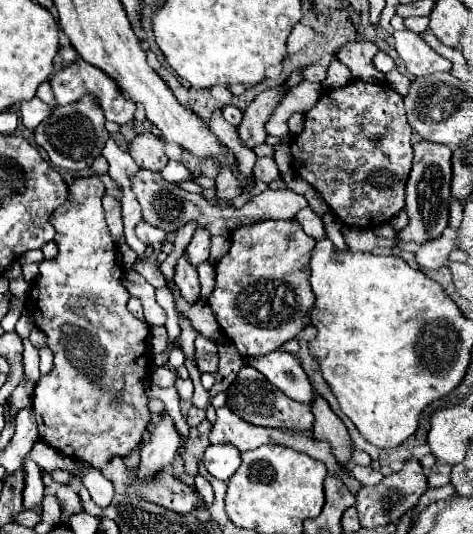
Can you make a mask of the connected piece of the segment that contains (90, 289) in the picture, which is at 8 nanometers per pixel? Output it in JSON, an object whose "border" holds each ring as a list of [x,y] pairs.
{"border":[[[96,176],[76,178],[68,192],[68,200],[50,216],[50,224],[56,230],[54,242],[58,244],[58,256],[40,264],[40,276],[32,284],[26,300],[26,308],[36,326],[46,334],[46,346],[54,352],[52,370],[36,382],[32,408],[42,442],[70,458],[104,468],[114,456],[128,456],[142,442],[142,434],[152,420],[146,396],[146,382],[152,372],[146,342],[150,328],[126,310],[130,292],[122,284],[124,270],[118,264],[118,248],[108,232],[100,204],[104,196],[102,180]]]}

